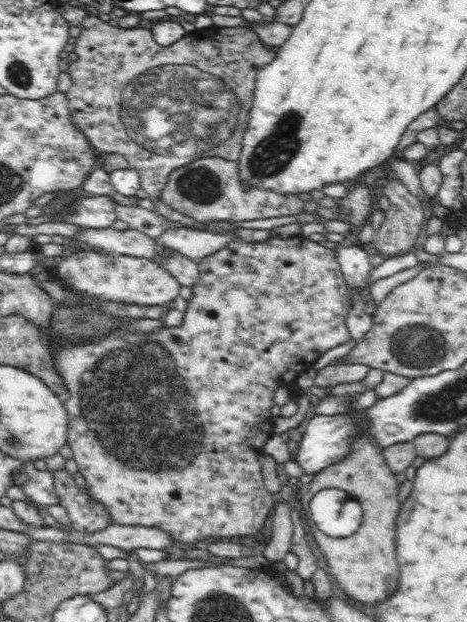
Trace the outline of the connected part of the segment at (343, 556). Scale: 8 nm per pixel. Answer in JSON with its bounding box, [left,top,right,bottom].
[300,432,402,606]

